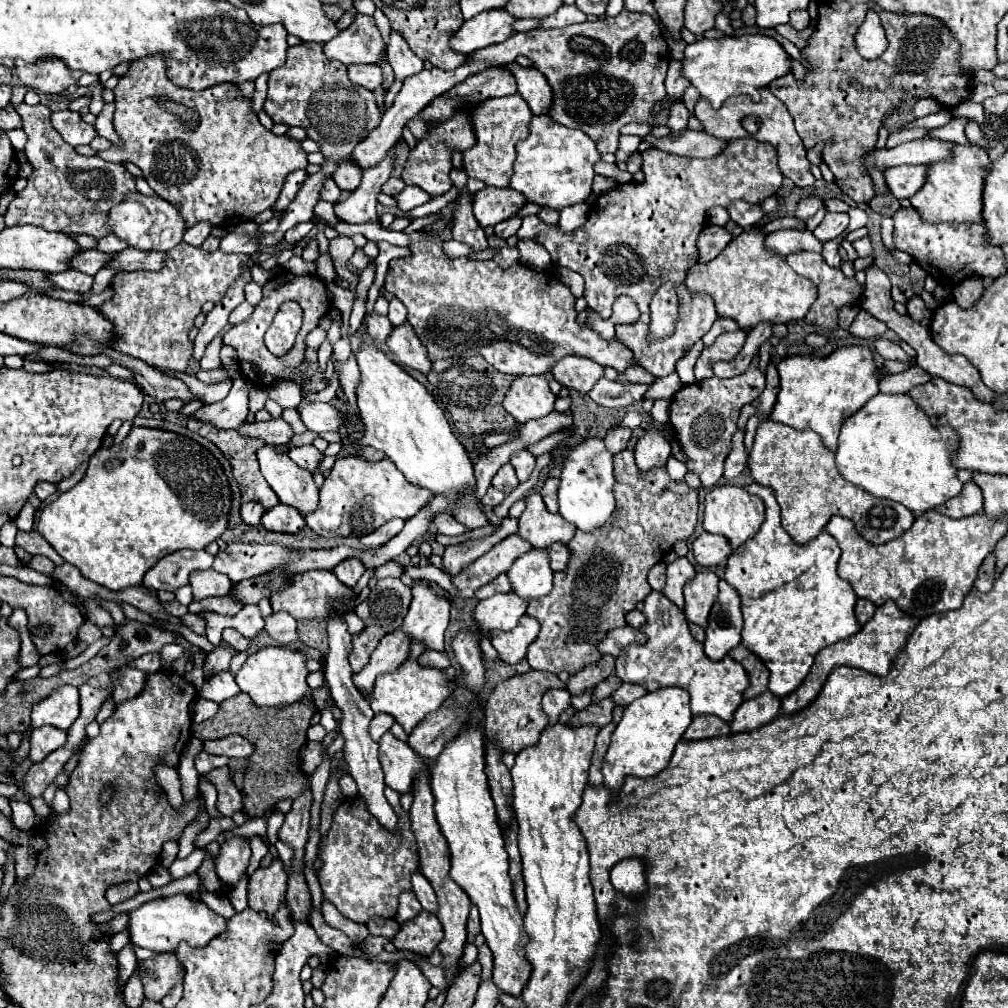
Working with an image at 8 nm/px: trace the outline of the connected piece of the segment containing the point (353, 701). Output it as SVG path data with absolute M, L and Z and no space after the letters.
M328 619L328 643L330 643L330 653L324 659L324 675L326 675L326 683L330 687L332 699L336 701L336 707L342 711L342 719L340 719L340 733L344 737L344 759L348 761L350 767L350 775L354 777L356 785L358 785L358 795L362 795L366 799L368 811L388 829L394 831L398 825L398 817L392 811L390 803L384 797L384 773L378 761L378 743L370 739L368 735L368 723L374 717L368 701L356 691L354 683L352 683L352 669L348 663L350 657L350 649L352 649L352 635L346 631L346 623L344 619Z

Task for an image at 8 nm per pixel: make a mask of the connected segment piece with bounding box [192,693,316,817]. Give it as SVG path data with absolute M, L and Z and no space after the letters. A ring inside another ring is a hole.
M240 693L232 699L220 703L220 711L216 717L194 725L192 733L202 741L218 739L226 735L242 735L254 745L254 753L248 759L244 769L244 787L242 787L242 811L250 817L260 817L266 813L270 805L280 799L296 799L310 789L308 777L300 767L300 749L306 743L306 729L316 713L312 703L296 703L284 707L262 709L248 699L248 695Z

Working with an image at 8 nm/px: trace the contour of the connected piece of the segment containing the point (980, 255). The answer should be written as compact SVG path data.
M900 207L894 215L894 245L906 251L928 275L932 275L938 285L956 287L972 275L998 279L1006 271L1004 253L996 245L984 245L984 225L982 223L926 223L914 207Z

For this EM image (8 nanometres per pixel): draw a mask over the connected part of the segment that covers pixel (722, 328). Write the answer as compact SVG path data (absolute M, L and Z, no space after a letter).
M716 319L716 323L712 325L712 329L706 333L706 337L704 337L702 341L704 341L704 345L708 347L712 341L716 341L718 335L728 333L728 331L736 331L736 329L740 329L736 321L732 321L732 319Z

